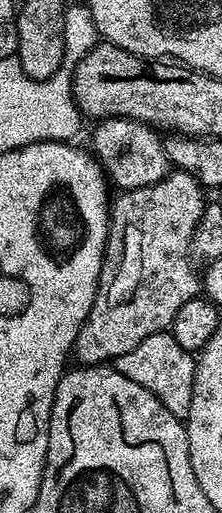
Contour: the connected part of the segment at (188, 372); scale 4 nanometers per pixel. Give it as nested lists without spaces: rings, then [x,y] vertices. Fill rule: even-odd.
[[[172,331],[156,332],[151,334],[151,338],[143,338],[143,342],[135,346],[135,350],[127,350],[127,354],[119,354],[115,367],[119,374],[123,374],[123,378],[131,378],[131,382],[143,386],[143,390],[159,398],[159,402],[163,402],[163,406],[171,410],[176,420],[188,421],[197,362],[194,353],[183,350],[183,346],[175,342]]]

